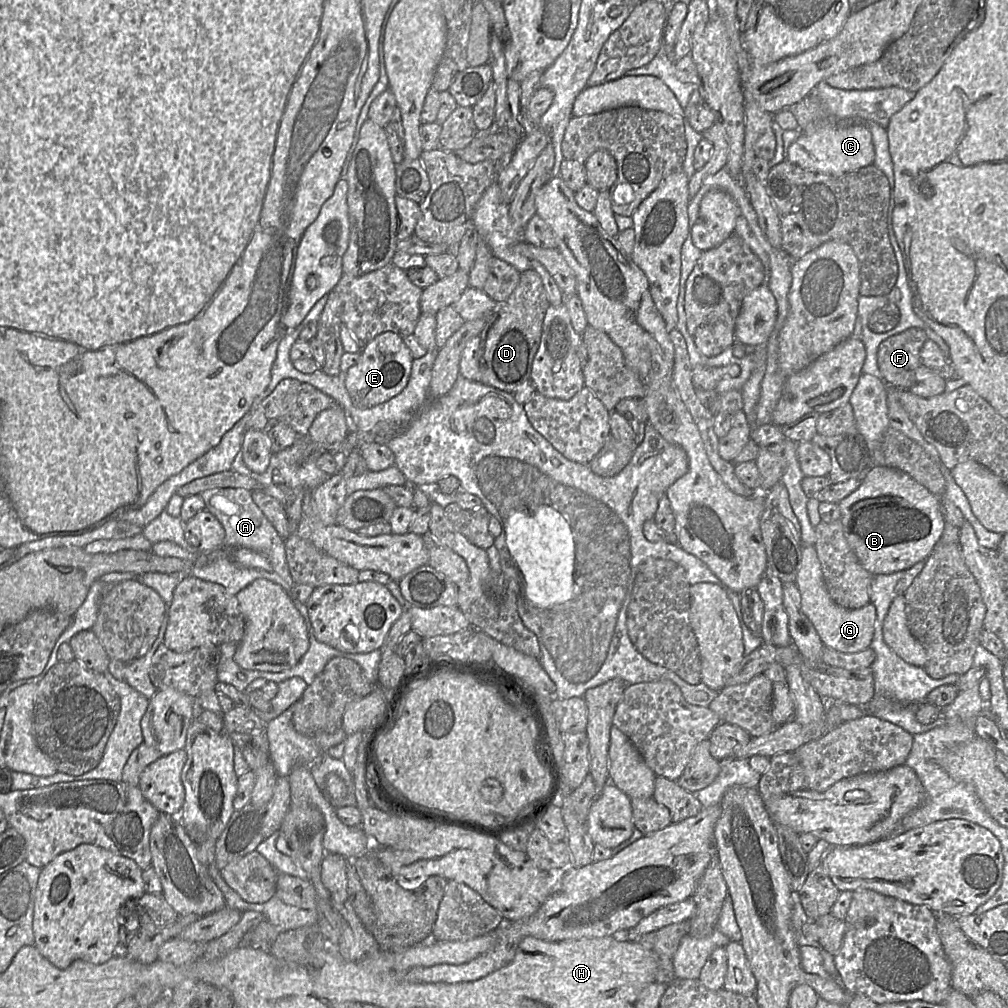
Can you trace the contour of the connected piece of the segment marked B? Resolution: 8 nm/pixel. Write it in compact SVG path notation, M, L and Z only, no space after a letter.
M895 468L870 469L861 485L839 503L844 535L860 564L871 574L891 574L925 561L938 544L945 519L938 496Z

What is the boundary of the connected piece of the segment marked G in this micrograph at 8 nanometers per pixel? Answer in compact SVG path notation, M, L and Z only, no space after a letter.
M814 546L803 548L795 583L801 594L801 610L814 625L824 647L845 653L857 653L870 648L875 630L875 606L869 603L860 609L850 610L836 604L826 588L821 563Z

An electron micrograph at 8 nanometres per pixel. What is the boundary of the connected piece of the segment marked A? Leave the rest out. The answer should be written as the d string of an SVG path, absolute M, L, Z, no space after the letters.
M214 488L201 494L205 510L214 515L225 530L224 548L249 548L264 555L271 563L274 573L289 586L295 584L286 560L285 540L252 499L252 492L243 488Z

